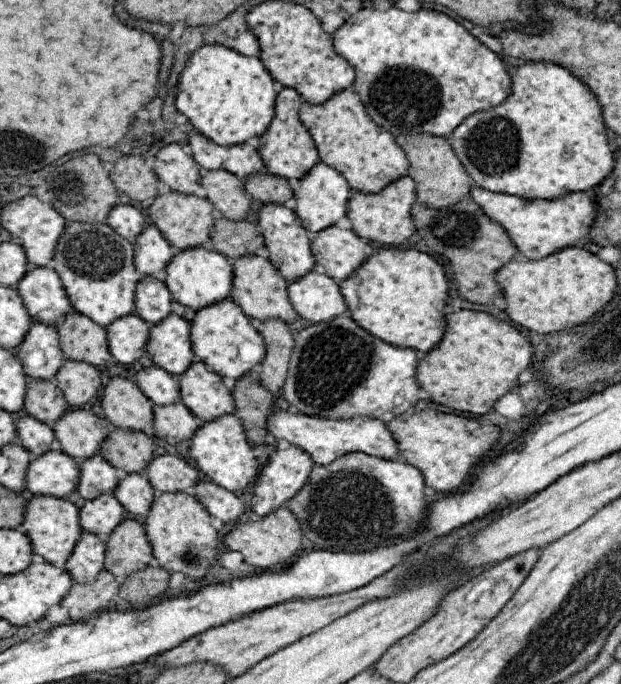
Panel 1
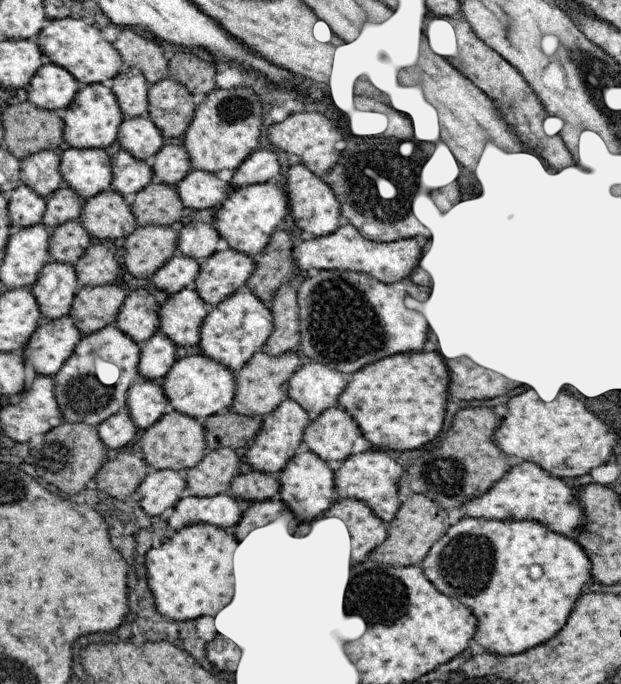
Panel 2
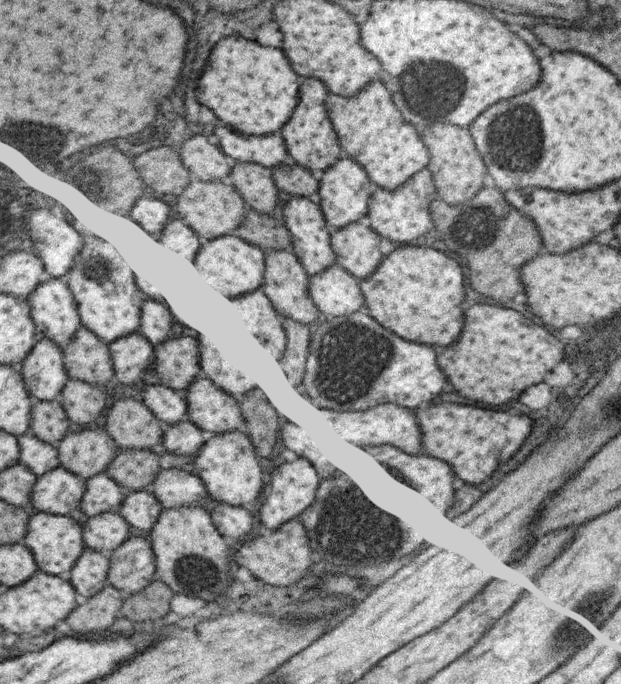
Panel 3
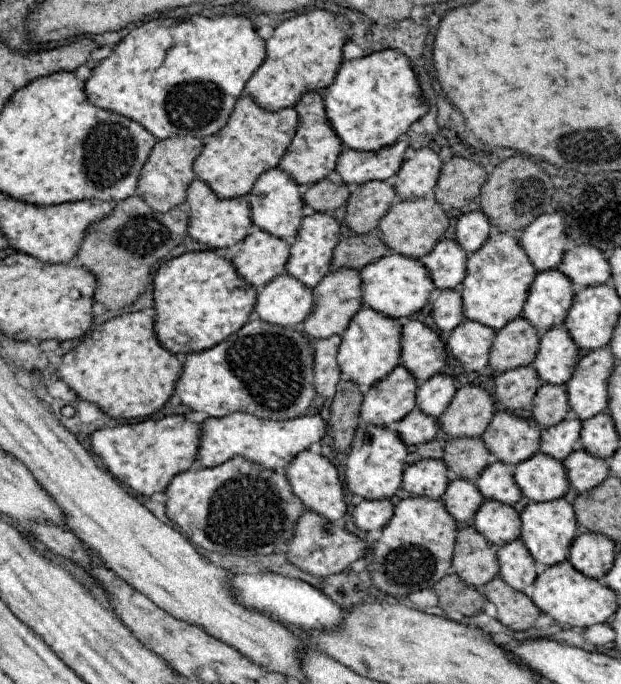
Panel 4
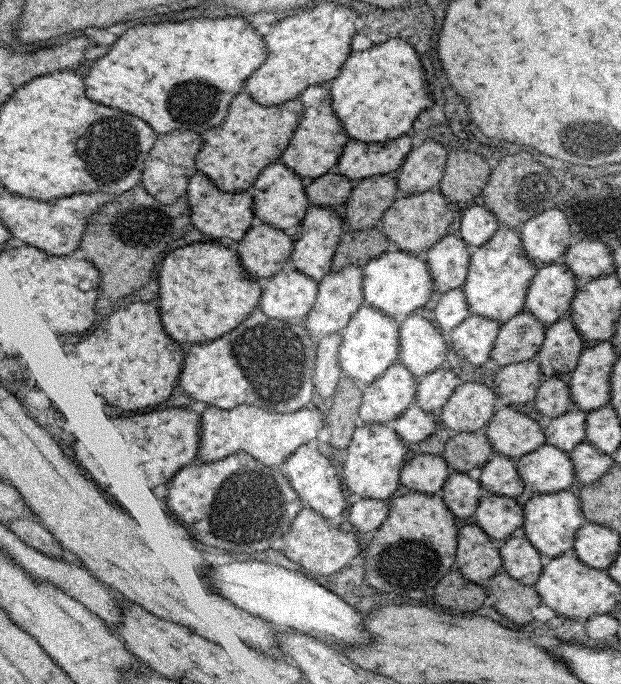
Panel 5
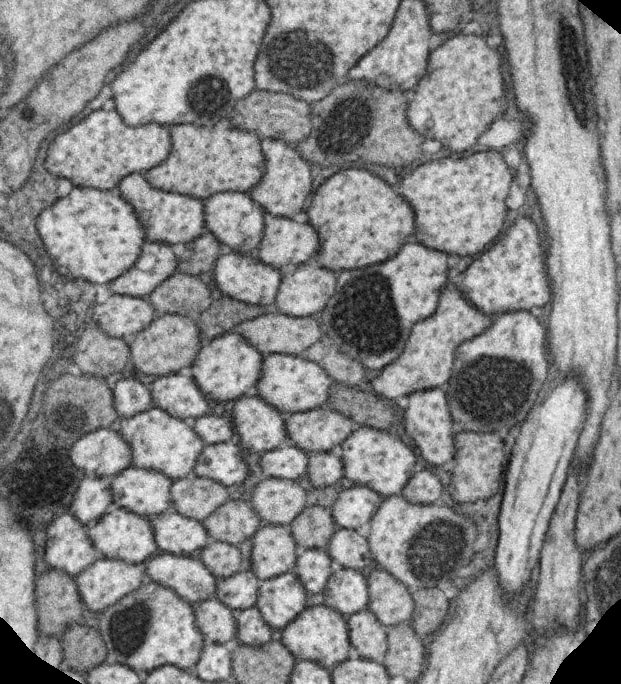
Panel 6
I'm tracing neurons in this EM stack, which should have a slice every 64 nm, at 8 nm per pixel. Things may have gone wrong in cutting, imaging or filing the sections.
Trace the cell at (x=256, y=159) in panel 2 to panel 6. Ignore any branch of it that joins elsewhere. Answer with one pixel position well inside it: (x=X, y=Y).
(x=425, y=487)

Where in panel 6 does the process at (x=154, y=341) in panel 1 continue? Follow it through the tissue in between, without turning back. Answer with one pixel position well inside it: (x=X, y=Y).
(x=259, y=426)

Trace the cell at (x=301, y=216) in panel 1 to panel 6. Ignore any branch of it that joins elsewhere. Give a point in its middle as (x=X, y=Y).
(x=233, y=218)

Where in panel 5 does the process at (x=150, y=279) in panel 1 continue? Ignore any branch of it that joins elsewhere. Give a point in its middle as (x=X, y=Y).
(x=452, y=311)

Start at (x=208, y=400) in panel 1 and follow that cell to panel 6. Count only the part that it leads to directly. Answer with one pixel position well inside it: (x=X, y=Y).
(x=323, y=429)

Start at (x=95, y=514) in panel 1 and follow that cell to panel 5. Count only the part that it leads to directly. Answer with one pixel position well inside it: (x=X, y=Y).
(x=500, y=517)

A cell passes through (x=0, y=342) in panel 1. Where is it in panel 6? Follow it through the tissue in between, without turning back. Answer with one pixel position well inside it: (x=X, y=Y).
(x=122, y=534)

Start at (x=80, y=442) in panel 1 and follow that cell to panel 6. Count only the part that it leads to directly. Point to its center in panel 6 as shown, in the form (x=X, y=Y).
(x=273, y=548)

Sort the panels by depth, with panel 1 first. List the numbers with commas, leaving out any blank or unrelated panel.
1, 2, 3, 4, 5, 6

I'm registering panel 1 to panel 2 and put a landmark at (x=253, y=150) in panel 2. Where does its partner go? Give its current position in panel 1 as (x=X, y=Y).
(x=222, y=522)

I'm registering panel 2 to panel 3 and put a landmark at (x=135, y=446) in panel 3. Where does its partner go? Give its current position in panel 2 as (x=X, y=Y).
(x=163, y=227)

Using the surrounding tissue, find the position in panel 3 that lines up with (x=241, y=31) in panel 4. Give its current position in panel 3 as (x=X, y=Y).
(x=391, y=17)

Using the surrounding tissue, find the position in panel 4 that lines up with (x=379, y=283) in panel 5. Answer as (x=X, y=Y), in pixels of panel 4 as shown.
(x=371, y=289)

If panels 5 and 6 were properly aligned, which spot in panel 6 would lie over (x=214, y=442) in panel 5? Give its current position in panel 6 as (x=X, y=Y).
(x=460, y=326)

